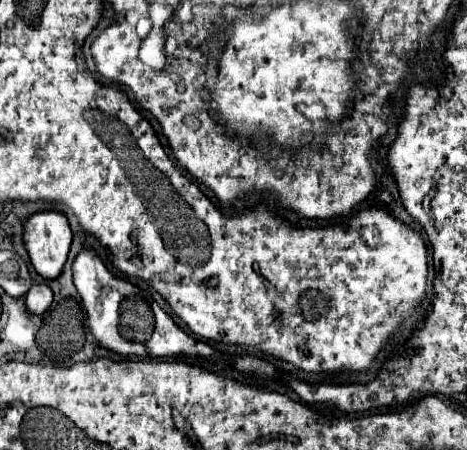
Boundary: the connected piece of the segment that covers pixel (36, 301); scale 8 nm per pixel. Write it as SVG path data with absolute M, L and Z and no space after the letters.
M45 282L33 284L29 288L29 292L25 294L25 302L27 302L29 312L43 314L51 306L51 302L53 302L53 292L51 292L49 284L45 284Z

